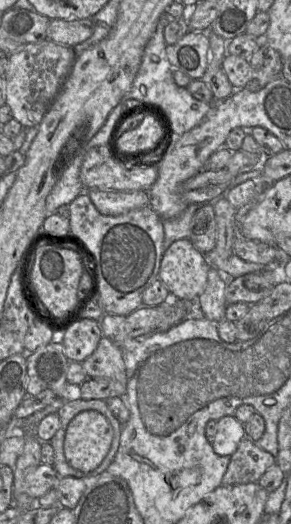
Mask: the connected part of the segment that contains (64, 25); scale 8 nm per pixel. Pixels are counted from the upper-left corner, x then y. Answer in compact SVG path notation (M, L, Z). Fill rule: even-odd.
M92 18L51 19L47 29L47 38L58 44L74 47L91 37L94 26Z

